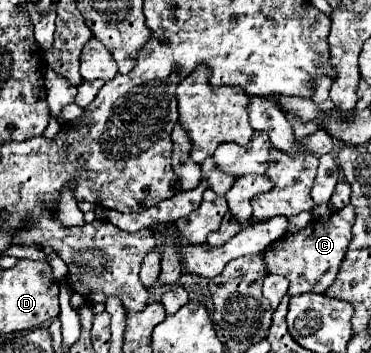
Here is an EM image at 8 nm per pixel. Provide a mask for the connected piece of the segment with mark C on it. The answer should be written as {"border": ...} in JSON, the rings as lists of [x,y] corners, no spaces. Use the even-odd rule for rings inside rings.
{"border":[[[351,205],[339,209],[329,217],[329,223],[321,223],[321,219],[311,219],[307,227],[303,227],[299,233],[285,235],[277,239],[277,243],[271,243],[263,253],[263,261],[267,267],[267,273],[279,273],[289,279],[289,295],[301,295],[301,293],[325,293],[327,287],[335,281],[339,265],[345,257],[349,237],[351,237],[351,225],[355,221],[355,211]]]}

